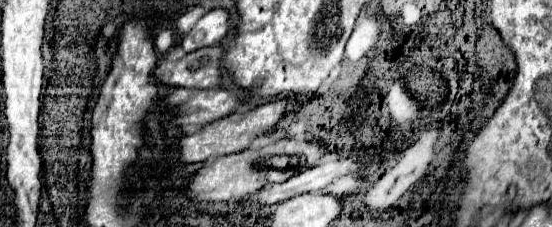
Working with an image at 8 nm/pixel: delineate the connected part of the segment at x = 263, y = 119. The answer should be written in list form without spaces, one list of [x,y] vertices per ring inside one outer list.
[[[272,100],[266,104],[260,104],[256,108],[250,108],[246,112],[236,112],[224,120],[212,122],[206,128],[194,132],[194,134],[186,134],[180,140],[180,162],[182,164],[194,164],[194,162],[204,162],[210,158],[218,158],[218,156],[226,156],[226,154],[234,154],[234,152],[242,152],[244,148],[248,148],[248,144],[260,136],[270,134],[276,124],[282,120],[282,116],[286,114],[286,100]]]

